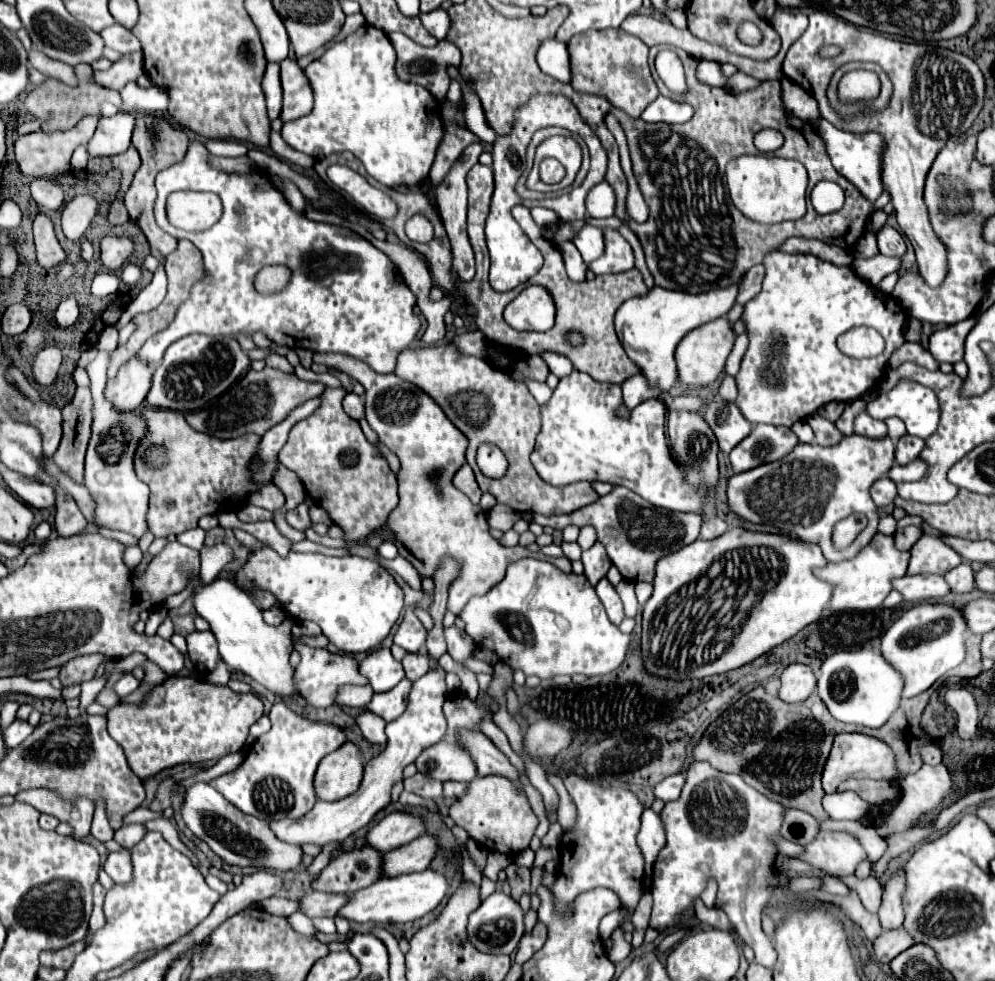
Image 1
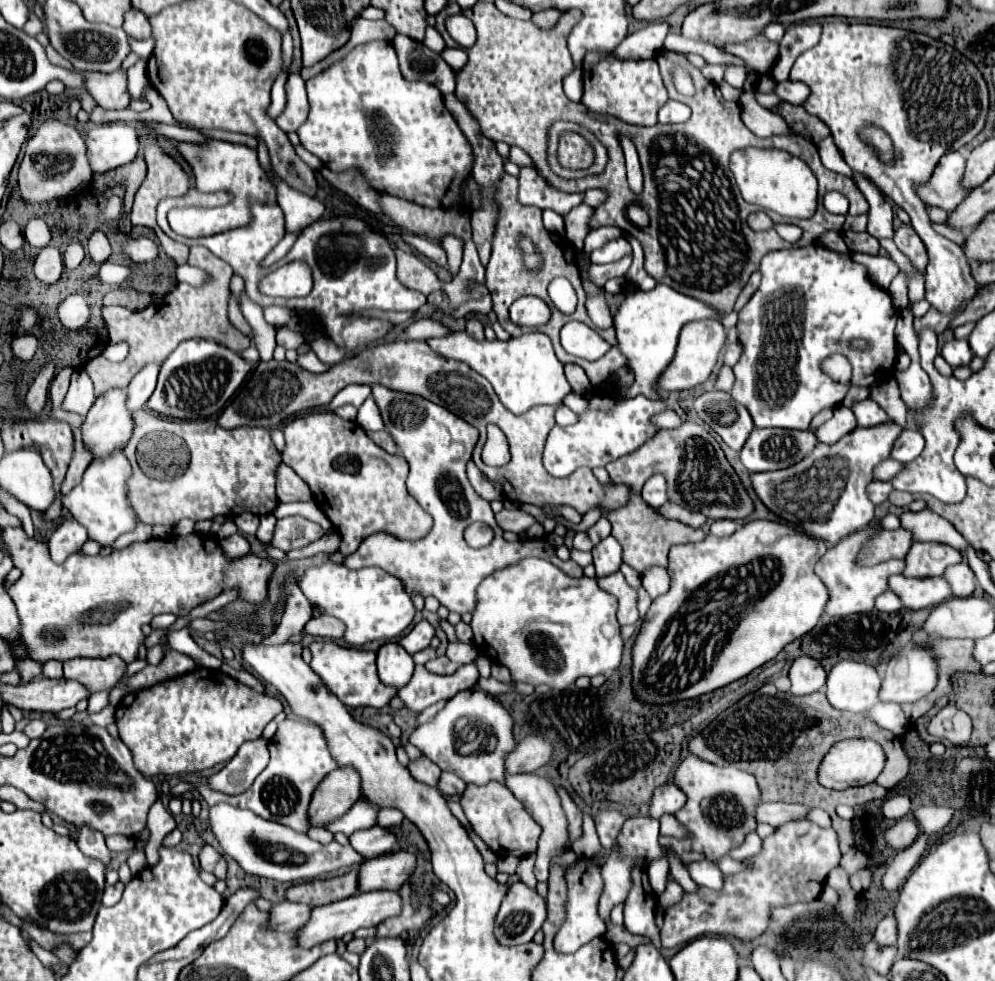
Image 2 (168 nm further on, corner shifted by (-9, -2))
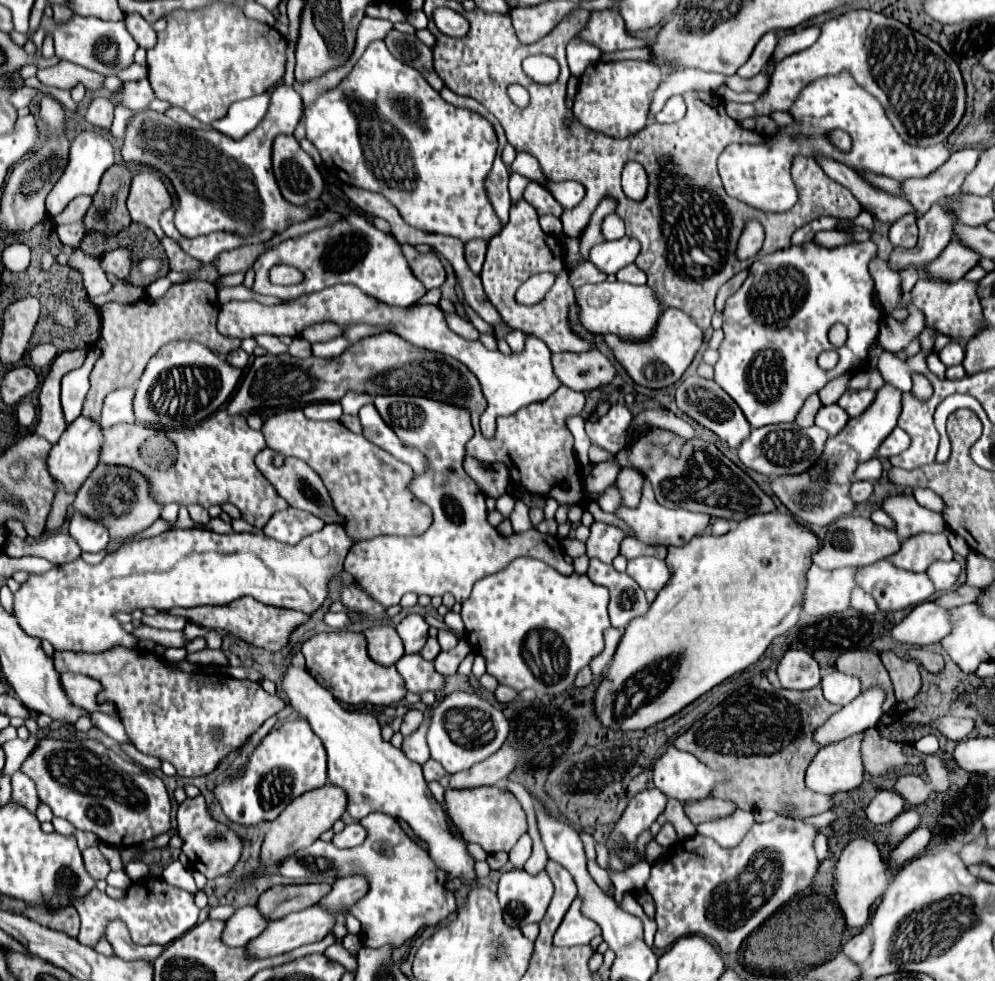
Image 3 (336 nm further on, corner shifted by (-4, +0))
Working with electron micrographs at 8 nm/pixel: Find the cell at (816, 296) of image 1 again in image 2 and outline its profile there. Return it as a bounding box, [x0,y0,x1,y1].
[730,244,900,430]

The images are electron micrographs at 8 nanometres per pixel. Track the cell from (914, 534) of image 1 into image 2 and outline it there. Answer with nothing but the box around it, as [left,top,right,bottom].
[860,528,912,564]

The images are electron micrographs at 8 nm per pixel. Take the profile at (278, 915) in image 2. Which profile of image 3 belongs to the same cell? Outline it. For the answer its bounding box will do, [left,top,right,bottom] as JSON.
[221,906,269,948]

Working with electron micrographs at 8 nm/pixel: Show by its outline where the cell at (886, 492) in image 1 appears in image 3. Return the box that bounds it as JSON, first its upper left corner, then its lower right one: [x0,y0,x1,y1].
[851,482,873,502]

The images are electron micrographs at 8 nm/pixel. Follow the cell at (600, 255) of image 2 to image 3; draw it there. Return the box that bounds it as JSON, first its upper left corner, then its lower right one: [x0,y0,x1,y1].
[591,236,639,274]

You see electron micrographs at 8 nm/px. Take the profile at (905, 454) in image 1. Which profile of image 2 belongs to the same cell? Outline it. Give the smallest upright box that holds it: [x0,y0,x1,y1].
[892,428,924,462]

